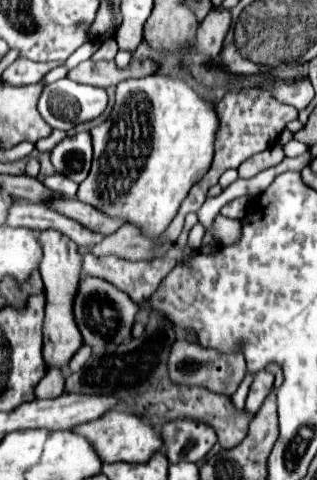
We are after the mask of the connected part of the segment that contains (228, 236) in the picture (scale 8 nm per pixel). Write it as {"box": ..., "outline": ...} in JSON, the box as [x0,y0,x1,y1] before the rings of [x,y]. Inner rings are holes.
{"box":[212,215,242,245],"outline":[[[218,215],[214,221],[212,233],[220,245],[234,245],[242,237],[242,223],[236,219],[226,219],[226,217]]]}

